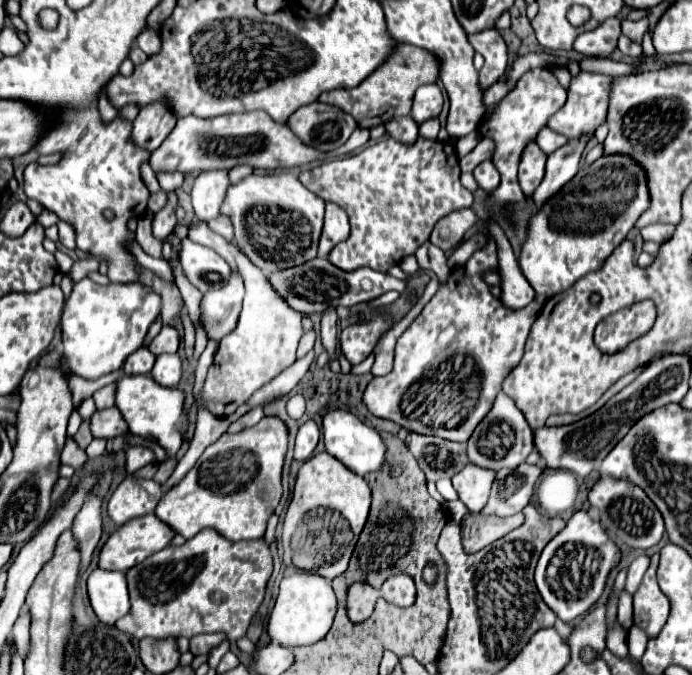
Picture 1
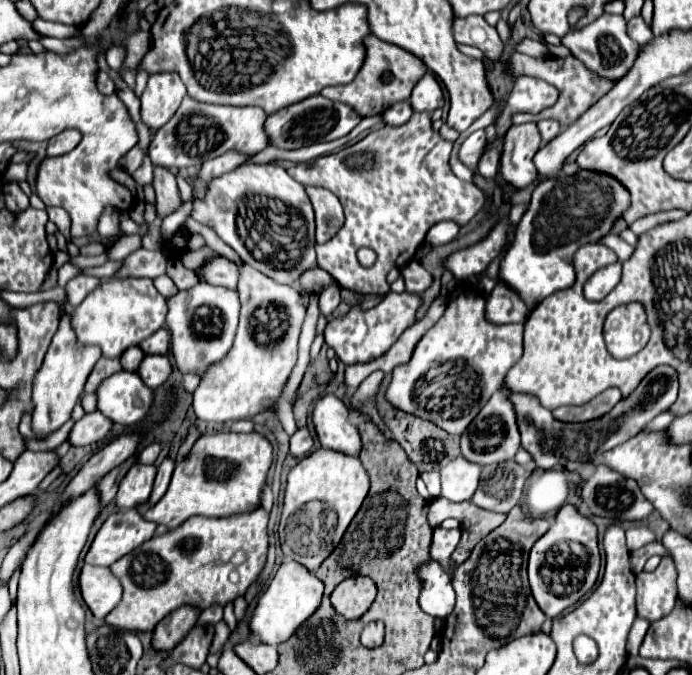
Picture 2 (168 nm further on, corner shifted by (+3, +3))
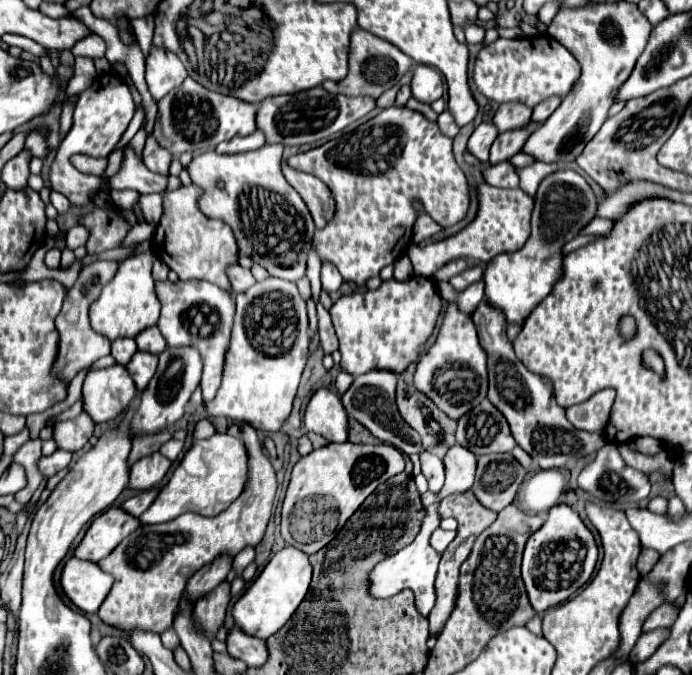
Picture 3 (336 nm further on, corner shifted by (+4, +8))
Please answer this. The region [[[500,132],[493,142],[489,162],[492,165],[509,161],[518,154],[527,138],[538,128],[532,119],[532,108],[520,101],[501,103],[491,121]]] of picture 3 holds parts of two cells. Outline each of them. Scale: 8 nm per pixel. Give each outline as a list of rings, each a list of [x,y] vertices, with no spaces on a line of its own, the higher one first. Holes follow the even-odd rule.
[[[520,101],[501,103],[495,110],[495,115],[491,121],[498,128],[500,133],[510,131],[523,125],[528,125],[532,119],[532,108]]]
[[[531,119],[528,125],[499,133],[490,148],[490,164],[497,165],[500,162],[509,161],[514,154],[518,154],[525,145],[527,138],[536,128],[538,128],[538,123]]]

